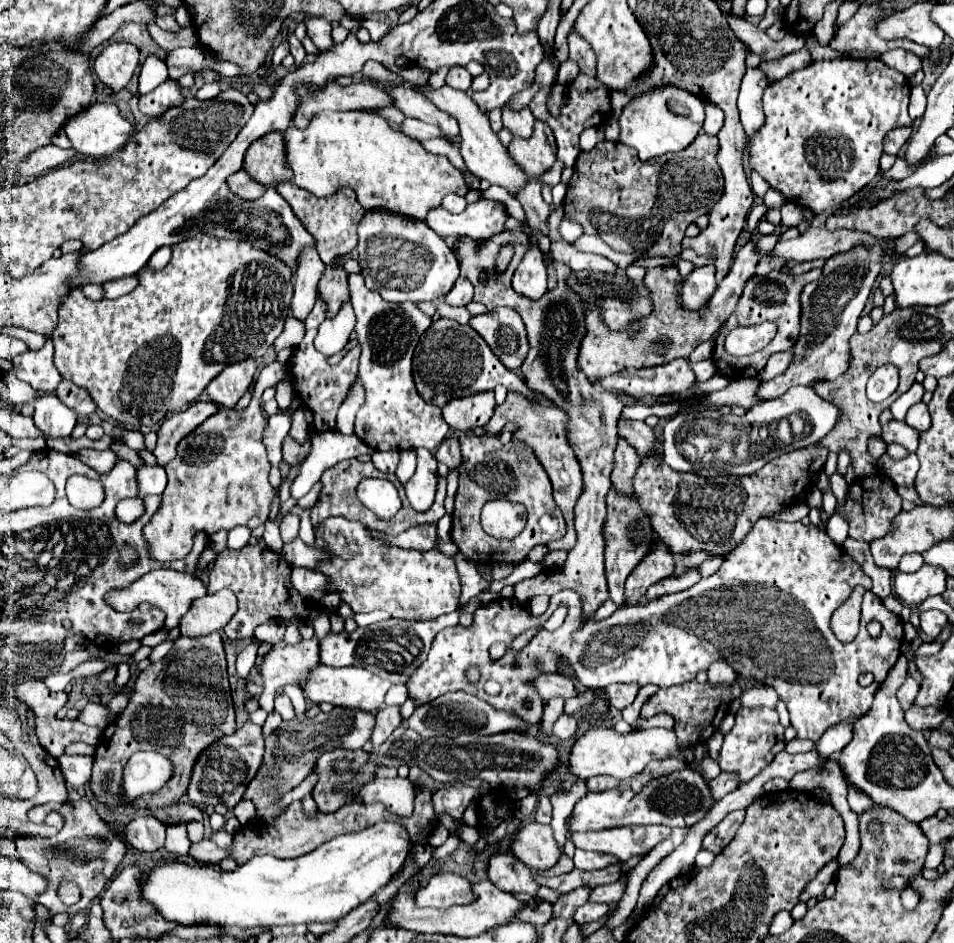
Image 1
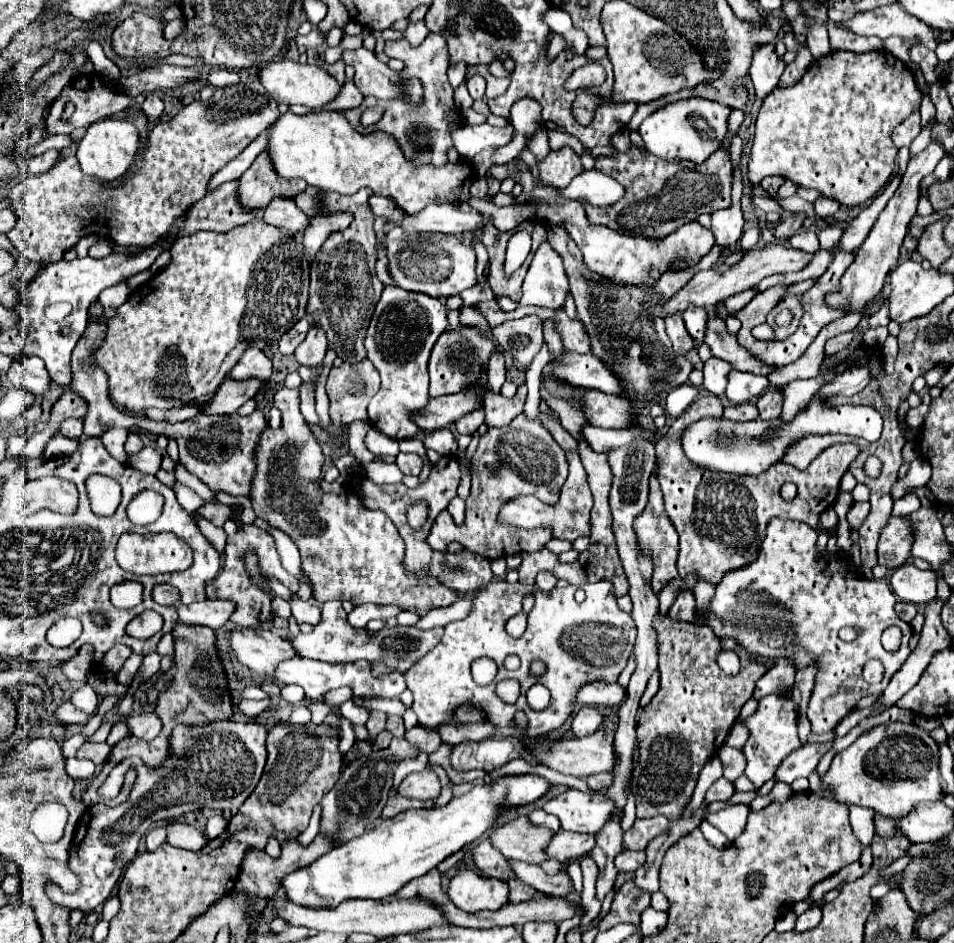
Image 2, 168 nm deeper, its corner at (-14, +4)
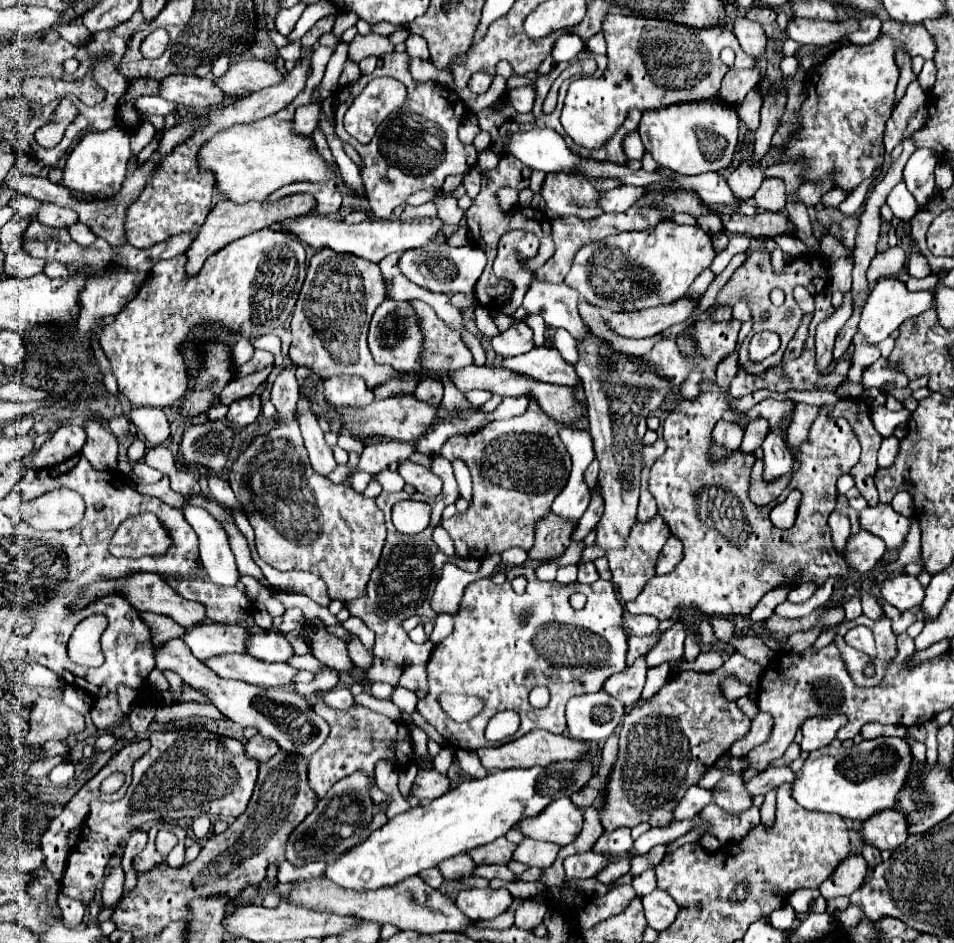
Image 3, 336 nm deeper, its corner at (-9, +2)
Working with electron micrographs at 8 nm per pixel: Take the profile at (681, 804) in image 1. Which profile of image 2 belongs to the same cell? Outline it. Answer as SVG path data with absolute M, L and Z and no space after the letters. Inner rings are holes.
M568 789L550 799L542 809L556 815L564 831L598 833L614 813L614 803L598 793L588 795L578 789Z

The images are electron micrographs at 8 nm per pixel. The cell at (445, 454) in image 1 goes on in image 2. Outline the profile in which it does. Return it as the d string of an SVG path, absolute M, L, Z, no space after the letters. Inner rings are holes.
M482 405L474 413L466 413L466 417L460 417L458 421L454 421L456 431L462 433L462 435L468 435L468 433L476 431L482 423L484 423L484 407Z

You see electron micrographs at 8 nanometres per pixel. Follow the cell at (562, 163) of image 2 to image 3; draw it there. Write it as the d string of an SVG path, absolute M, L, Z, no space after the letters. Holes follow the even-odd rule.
M547 173L543 185L541 185L541 197L545 199L545 209L555 211L561 215L577 215L577 209L571 205L581 203L589 205L593 201L593 215L577 215L579 219L593 219L601 215L601 209L597 209L597 189L579 175L571 173Z

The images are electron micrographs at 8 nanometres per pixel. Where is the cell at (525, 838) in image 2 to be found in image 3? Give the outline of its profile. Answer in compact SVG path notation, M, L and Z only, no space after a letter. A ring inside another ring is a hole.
M499 837L493 843L487 843L483 847L475 847L473 851L469 851L475 859L477 865L483 863L497 863L497 865L507 865L515 853L517 845L507 841L507 837Z

